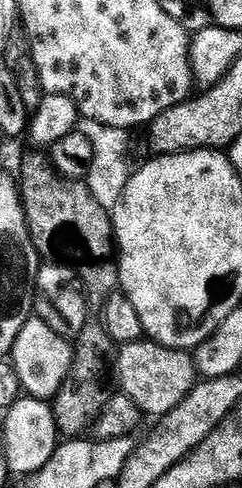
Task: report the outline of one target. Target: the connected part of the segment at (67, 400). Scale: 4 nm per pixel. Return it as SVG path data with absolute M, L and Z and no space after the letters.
M88 322L84 326L84 330L76 337L76 343L73 345L74 361L70 367L70 375L64 378L64 382L60 386L58 395L53 397L52 407L54 410L54 420L59 426L61 435L66 438L80 434L94 418L94 414L104 408L104 396L102 400L102 371L107 371L108 356L106 360L106 347L111 347L112 341L106 328L100 322Z

